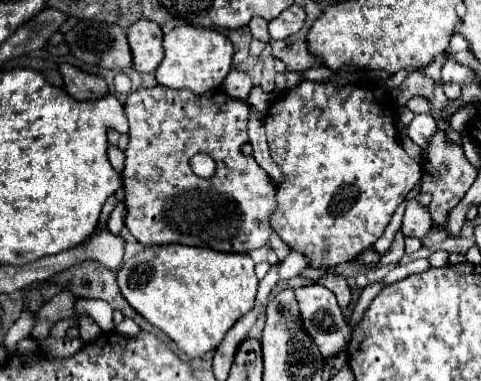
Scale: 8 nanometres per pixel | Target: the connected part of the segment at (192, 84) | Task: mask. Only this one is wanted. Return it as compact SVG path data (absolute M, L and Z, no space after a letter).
M181 25L171 29L165 35L163 47L165 47L165 57L155 71L159 85L171 87L171 89L189 89L199 95L199 93L217 89L227 77L227 73L231 71L233 45L219 31L197 29L193 25Z

